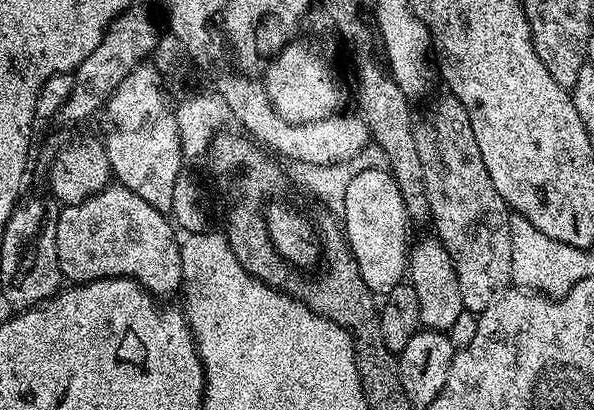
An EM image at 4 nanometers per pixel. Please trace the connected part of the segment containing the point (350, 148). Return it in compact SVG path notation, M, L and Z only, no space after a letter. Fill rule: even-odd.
M233 74L226 76L216 85L216 91L222 95L231 107L231 114L235 121L243 124L241 127L255 141L267 149L280 152L288 156L289 161L318 164L340 164L346 161L354 162L359 159L361 151L371 143L370 128L361 115L342 116L335 114L325 116L322 120L308 122L307 124L289 124L280 113L274 109L274 103L268 98L265 83L258 84L246 74Z

